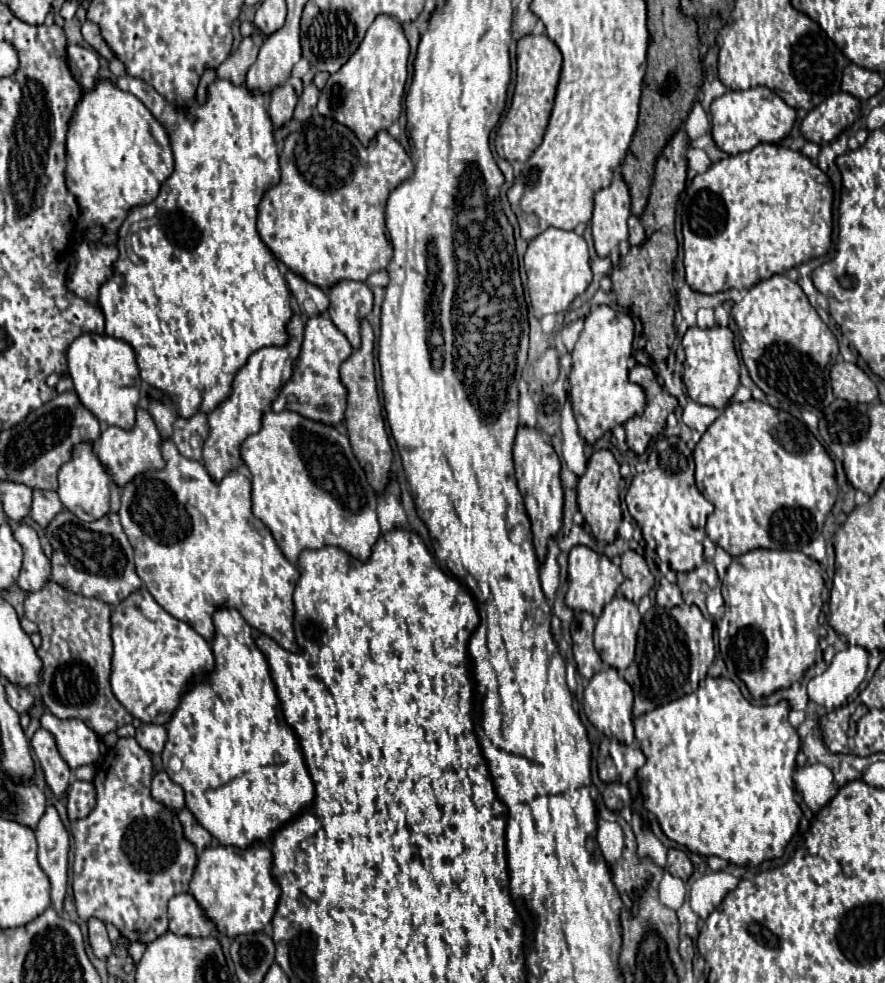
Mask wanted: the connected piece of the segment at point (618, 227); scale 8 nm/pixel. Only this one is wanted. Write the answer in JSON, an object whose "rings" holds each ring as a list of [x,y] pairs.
{"rings":[[[620,173],[614,175],[612,183],[598,191],[596,197],[594,197],[594,215],[592,215],[592,237],[594,237],[594,249],[596,249],[596,255],[598,257],[608,257],[620,241],[628,239],[628,221],[630,217],[630,195],[628,195],[628,187],[622,179]]]}

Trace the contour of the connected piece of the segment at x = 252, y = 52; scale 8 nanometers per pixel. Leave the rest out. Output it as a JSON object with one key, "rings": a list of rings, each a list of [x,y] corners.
{"rings":[[[256,29],[256,33],[250,35],[250,37],[242,37],[238,51],[236,51],[232,57],[228,57],[228,59],[216,69],[218,77],[222,77],[222,79],[232,79],[232,83],[244,83],[246,71],[248,71],[248,67],[256,61],[258,49],[260,49],[260,45],[262,45],[264,39],[266,39],[266,37],[264,37],[264,33],[262,33],[260,29]]]}

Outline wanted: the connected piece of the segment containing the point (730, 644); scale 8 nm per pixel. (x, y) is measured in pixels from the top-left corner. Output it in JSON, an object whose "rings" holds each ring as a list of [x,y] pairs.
{"rings":[[[754,549],[754,551],[748,551],[740,557],[734,557],[726,575],[722,580],[721,593],[724,597],[724,605],[726,605],[726,613],[724,613],[724,619],[728,621],[728,633],[730,633],[730,639],[720,643],[720,653],[726,661],[726,667],[730,669],[730,661],[734,663],[736,667],[736,675],[744,681],[744,685],[748,687],[750,695],[754,699],[764,699],[768,695],[772,695],[774,691],[778,689],[788,689],[792,683],[800,681],[804,677],[804,673],[812,667],[816,662],[822,659],[822,650],[819,645],[820,635],[818,634],[818,629],[820,629],[820,624],[818,618],[820,615],[820,609],[822,609],[822,587],[824,587],[824,579],[822,579],[822,567],[810,559],[808,555],[800,553],[800,551],[776,551],[776,549]]]}

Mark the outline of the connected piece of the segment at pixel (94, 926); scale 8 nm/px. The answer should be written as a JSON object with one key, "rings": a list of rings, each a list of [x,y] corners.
{"rings":[[[94,917],[88,919],[88,941],[98,959],[106,959],[112,953],[112,943],[110,943],[106,927],[100,919],[94,919]]]}

